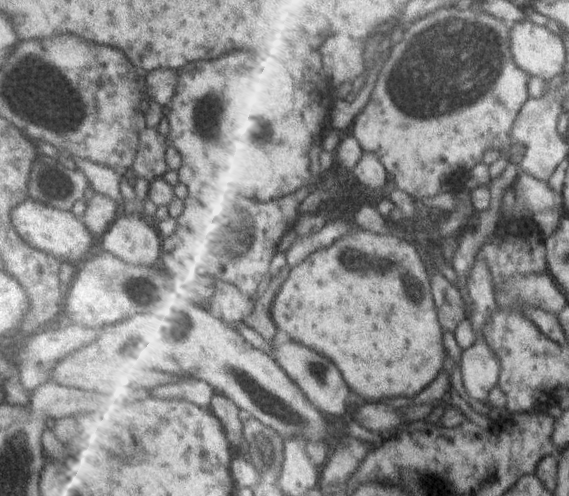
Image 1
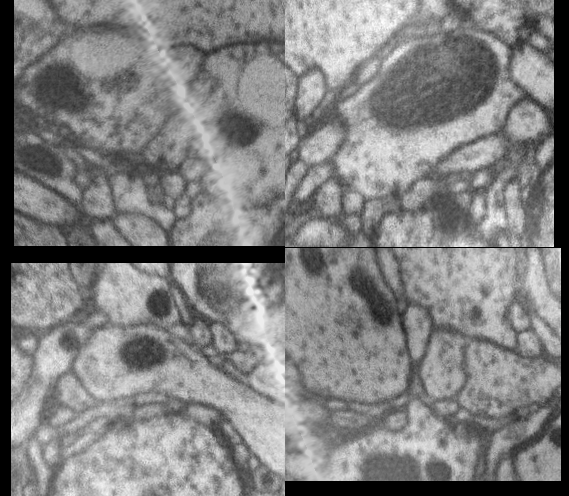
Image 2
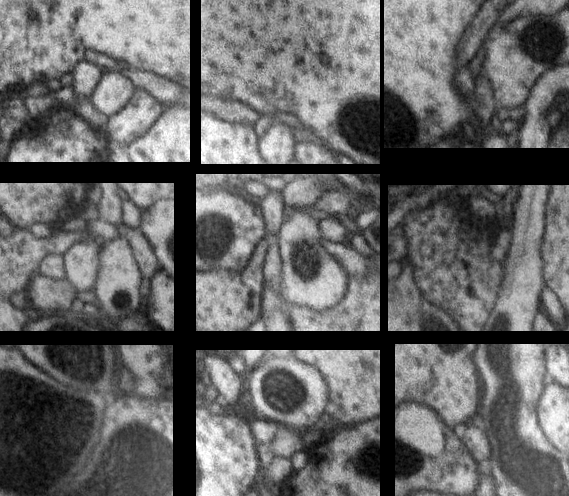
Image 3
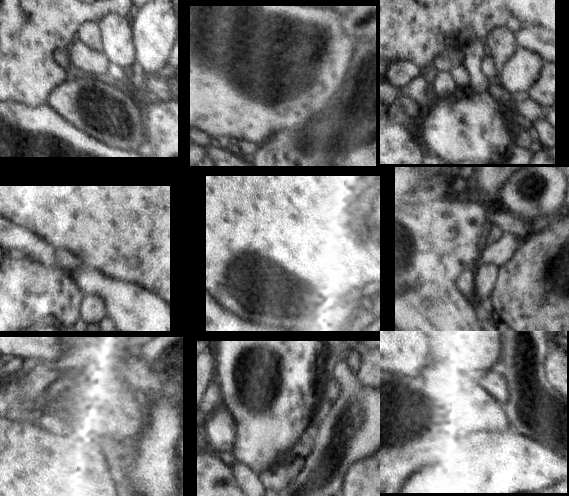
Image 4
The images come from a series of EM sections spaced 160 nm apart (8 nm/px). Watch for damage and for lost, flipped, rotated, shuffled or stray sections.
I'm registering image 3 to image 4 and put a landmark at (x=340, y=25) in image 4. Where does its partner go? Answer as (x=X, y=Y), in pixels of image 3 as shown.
(x=101, y=400)

